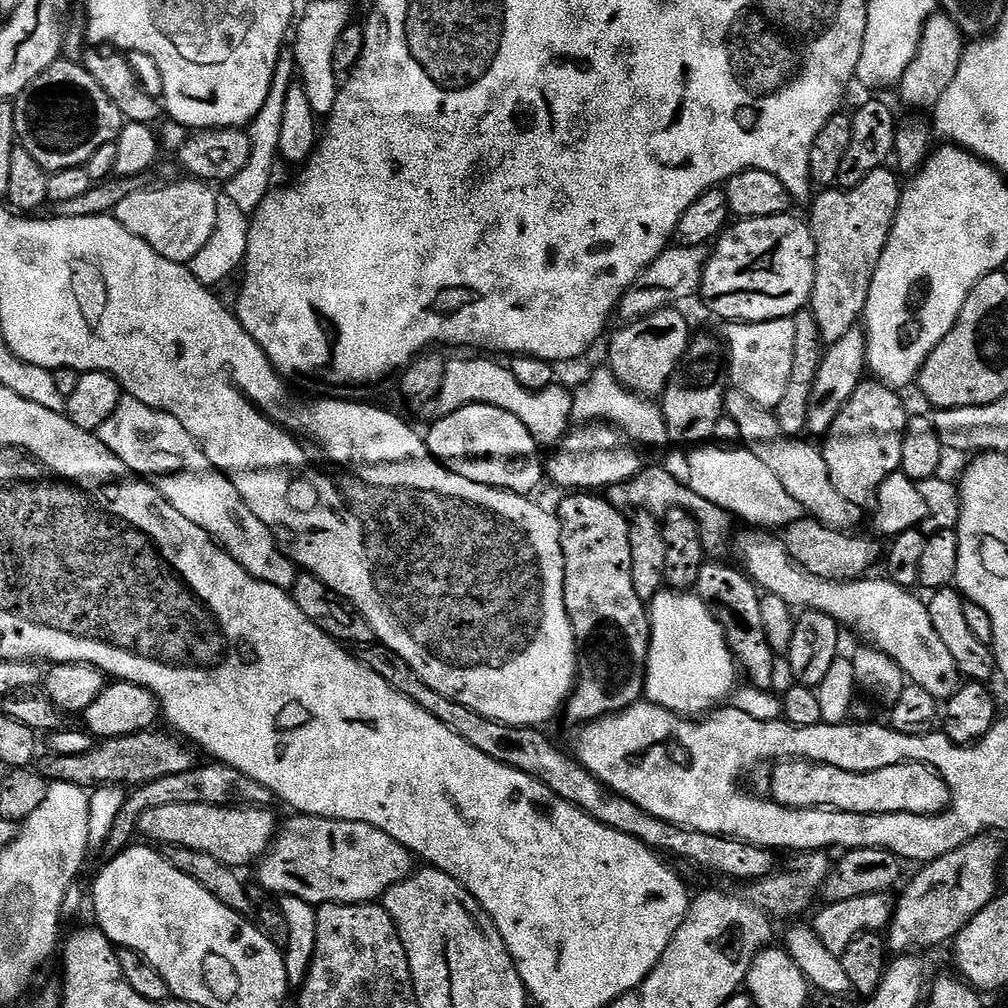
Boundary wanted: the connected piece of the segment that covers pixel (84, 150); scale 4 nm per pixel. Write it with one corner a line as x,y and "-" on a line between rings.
61,58
42,70
42,74
38,74
38,78
34,78
34,82
30,82
30,86
26,86
26,90
22,90
22,94
16,97
14,107
14,126
19,147
23,151
25,148
29,158
38,167
45,168
45,173
48,174
87,165
90,157
102,150
102,146
116,143
126,123
118,106
114,106
114,102
106,98
106,90
102,90
102,86
98,86
98,82
90,78
83,63
72,58

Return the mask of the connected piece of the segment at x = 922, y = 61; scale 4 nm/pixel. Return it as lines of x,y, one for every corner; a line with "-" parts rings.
934,14
924,24
916,57
906,66
898,85
900,100
908,108
935,109
938,98
946,94
954,74
958,74
958,62
966,47
966,37
960,28
946,14

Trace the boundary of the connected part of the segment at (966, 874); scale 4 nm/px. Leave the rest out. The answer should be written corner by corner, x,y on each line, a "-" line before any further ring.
992,834
974,836
953,852
927,861
921,867
924,869
903,885
904,893
895,901
892,923
886,929
886,944
893,953
908,954
916,948
955,941
956,935
995,898
998,869
1005,859
1004,848
996,840

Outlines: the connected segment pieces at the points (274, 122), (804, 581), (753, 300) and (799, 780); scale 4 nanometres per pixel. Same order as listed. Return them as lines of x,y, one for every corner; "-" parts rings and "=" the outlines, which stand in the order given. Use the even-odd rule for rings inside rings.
288,50
281,52
274,70
274,80
270,82
270,92
266,94
266,102
262,102
262,110
258,110
258,114
246,128
252,147
250,162
246,166
246,170
238,170
238,174
234,174
234,178
223,181
222,195
230,198
239,209
246,213
256,212
260,203
266,199
273,187
272,167
275,166
276,160
278,161
280,156
282,114
286,111
286,94
297,76
298,69
293,59
293,53
=
751,530
752,532
744,532
735,537
734,540
734,552
736,548
736,556
741,560
739,563
742,565
743,571
746,573
749,580
752,581
753,584
759,586
765,593
770,595
777,595
778,598
782,598
784,602
786,602
792,610
807,610
809,612
821,612
822,614
826,614
830,618
834,618
836,623
843,626
845,629
853,628
854,631
857,632
860,636
865,636
867,643
869,645
875,646
881,652
884,652
885,655
890,657
896,664
901,668
904,672
905,677
909,681
912,680
917,684
918,687
921,688
922,691
925,692
928,696
933,696
934,699
940,700
940,702
947,702
954,693
960,689
962,683
962,677
960,675
960,671
958,670
958,666
954,662
953,656
950,654
950,649
945,646
942,642
942,638
938,638
938,630
934,630
934,622
930,622
930,614
928,613
927,603
923,599
919,600
918,597
912,596
913,594
909,589
903,588
902,586
898,586
894,581
889,580
887,578
881,578
881,580
872,580
873,578
861,578
859,580
827,580
826,578
818,578
814,574
810,574
805,570
805,568
796,563
795,560
792,559
792,556
786,549
784,548
783,541
776,537
775,535
769,534
764,530
=
792,215
737,219
720,233
711,249
708,265
704,267
698,293
714,315
721,316
724,322
757,324
763,320
786,320
809,307
816,273
816,243
811,227
=
806,760
779,761
769,773
773,783
772,794
776,792
776,780
788,788
784,796
792,796
792,800
781,800
780,805
797,806
799,809
827,808
829,811
858,814
859,816
884,816
887,813
910,813
915,816
937,816
945,813
951,805
952,795
947,782
939,773
925,764
916,761
886,766
880,770
868,772
852,772
825,764
815,764

